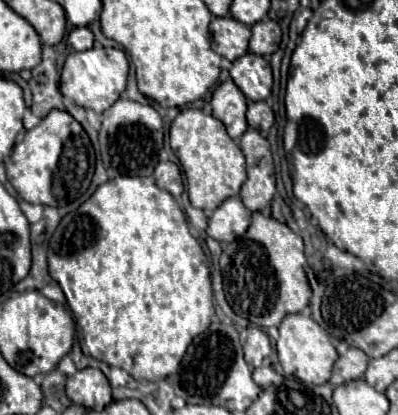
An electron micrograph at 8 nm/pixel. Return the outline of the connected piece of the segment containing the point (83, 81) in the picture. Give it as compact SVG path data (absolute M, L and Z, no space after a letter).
M93 46L85 52L71 52L61 70L61 94L71 98L77 106L91 108L97 114L105 112L125 90L129 74L129 62L123 50Z

